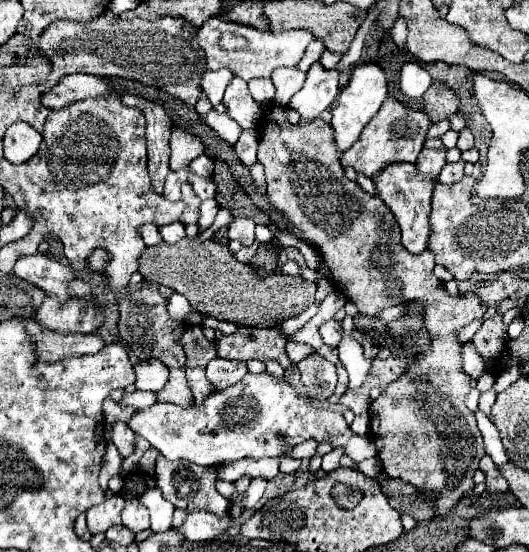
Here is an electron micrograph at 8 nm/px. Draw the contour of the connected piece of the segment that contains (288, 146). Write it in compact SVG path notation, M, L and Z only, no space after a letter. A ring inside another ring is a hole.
M278 104L270 106L262 124L262 140L258 144L258 160L264 164L270 202L284 214L300 238L312 242L322 252L334 280L344 288L346 298L356 305L360 314L373 317L387 307L402 304L404 300L424 300L426 304L424 324L432 334L432 346L404 372L404 376L388 384L378 400L370 404L370 430L386 474L390 478L400 478L416 486L420 494L434 498L434 516L446 516L460 498L472 492L472 476L478 470L480 458L486 454L474 412L470 412L464 404L472 378L462 368L462 344L458 342L458 332L472 320L480 318L486 312L486 306L474 292L460 294L458 298L450 296L432 272L436 266L432 252L424 250L422 254L412 256L400 244L400 228L392 210L378 196L370 196L356 182L346 178L340 154L336 152L336 144L332 140L332 126L328 122L312 120L294 126L288 124L284 110L286 108Z

